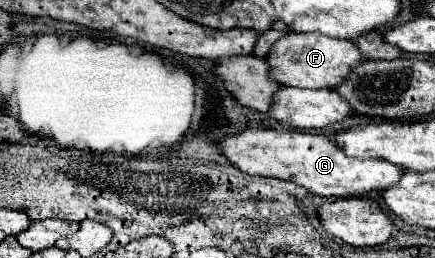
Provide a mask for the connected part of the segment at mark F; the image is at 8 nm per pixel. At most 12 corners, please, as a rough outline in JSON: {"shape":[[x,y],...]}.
{"shape":[[286,33],[270,79],[334,89],[366,59],[352,41]]}

